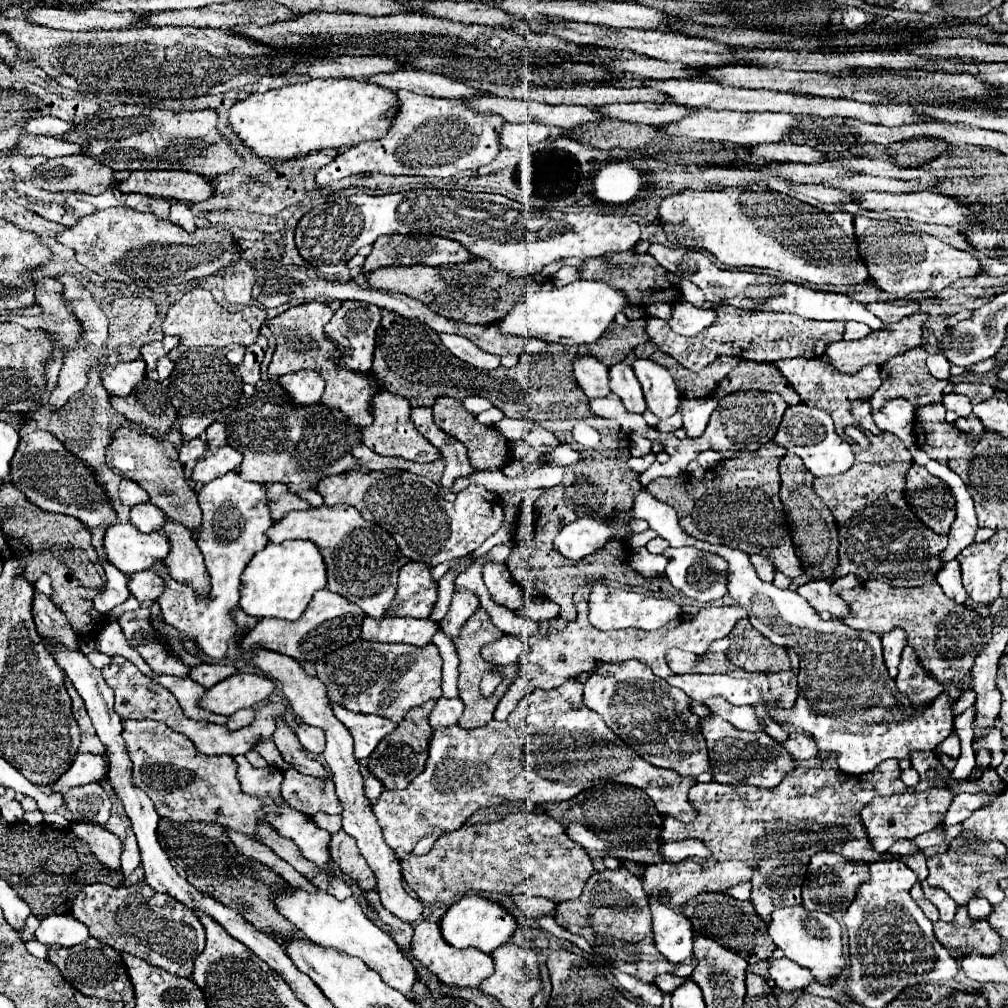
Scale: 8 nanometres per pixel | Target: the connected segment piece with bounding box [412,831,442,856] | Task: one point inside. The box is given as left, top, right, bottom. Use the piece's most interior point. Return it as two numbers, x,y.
425,844

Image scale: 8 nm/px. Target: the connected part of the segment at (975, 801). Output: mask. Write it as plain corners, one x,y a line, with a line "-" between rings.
972,794
954,796
954,800
952,800
952,804
944,816
944,828
964,822
974,810
982,808
990,800
992,800
992,796
972,796

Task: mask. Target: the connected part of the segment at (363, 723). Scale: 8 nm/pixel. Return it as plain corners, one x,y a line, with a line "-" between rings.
334,706
334,714
350,730
354,738
354,758
356,760
368,758
372,750
378,746
378,742
396,728
396,724
386,718
380,718
374,714
352,714
350,710
342,706

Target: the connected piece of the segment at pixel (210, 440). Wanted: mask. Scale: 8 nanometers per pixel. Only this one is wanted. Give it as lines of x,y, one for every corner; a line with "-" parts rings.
216,422
216,424
212,424
212,428
208,428
206,444
208,444
208,448
214,448
214,450
226,444
226,428
224,428
224,424

